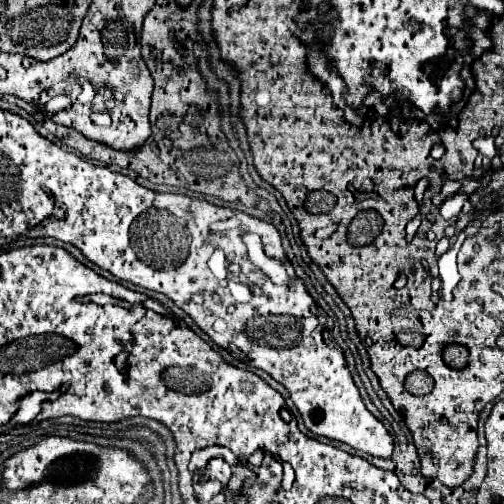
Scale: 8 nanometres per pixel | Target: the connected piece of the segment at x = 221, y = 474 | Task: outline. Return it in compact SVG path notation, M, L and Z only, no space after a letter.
M220 456L211 459L207 463L207 467L199 471L199 483L201 485L207 483L207 481L211 481L211 479L219 479L221 483L227 483L231 477L231 467Z

